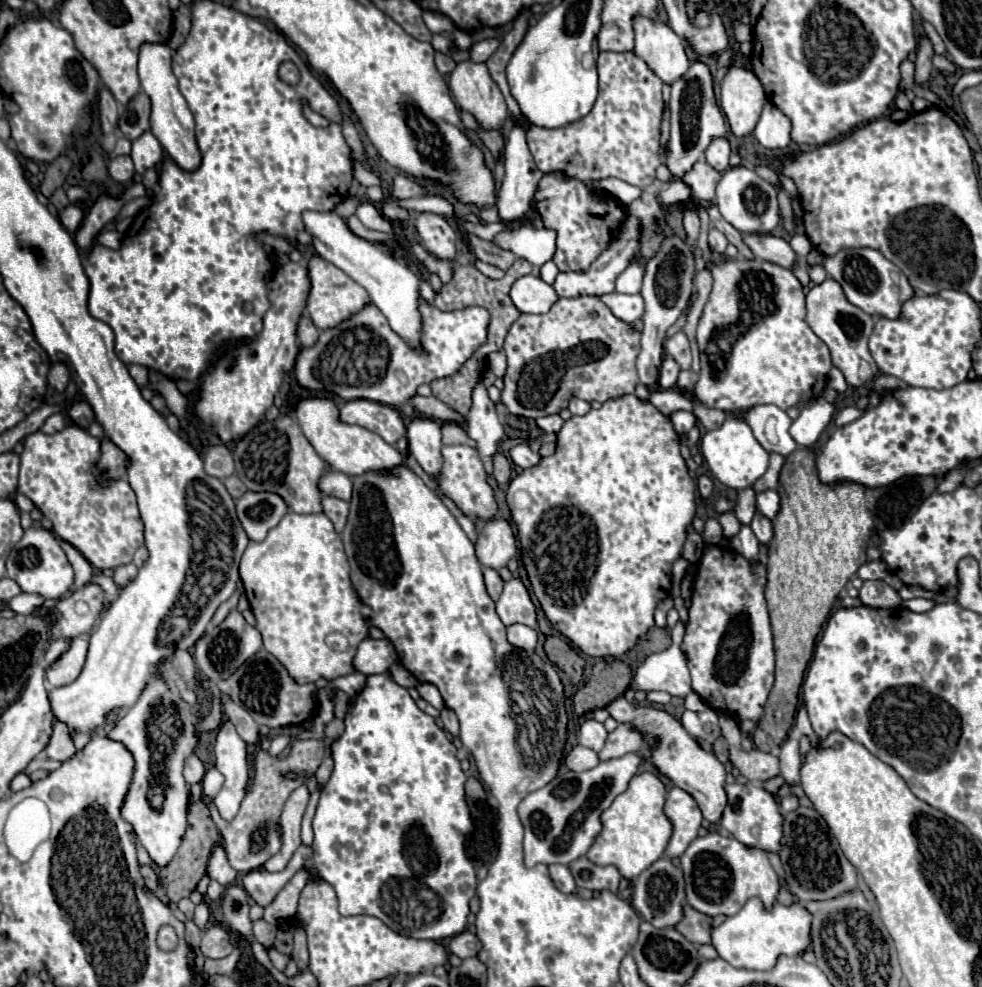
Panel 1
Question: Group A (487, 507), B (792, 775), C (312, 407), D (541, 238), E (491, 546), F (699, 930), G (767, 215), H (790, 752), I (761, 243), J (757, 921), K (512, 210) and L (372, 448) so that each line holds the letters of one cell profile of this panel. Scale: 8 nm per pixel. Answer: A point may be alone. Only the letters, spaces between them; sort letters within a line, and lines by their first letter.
A
B H
C L
D
E
F
G
I
J
K

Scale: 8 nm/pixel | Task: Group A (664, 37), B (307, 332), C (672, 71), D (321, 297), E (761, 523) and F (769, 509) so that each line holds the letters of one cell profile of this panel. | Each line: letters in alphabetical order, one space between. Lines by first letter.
A C
B
D
E
F

